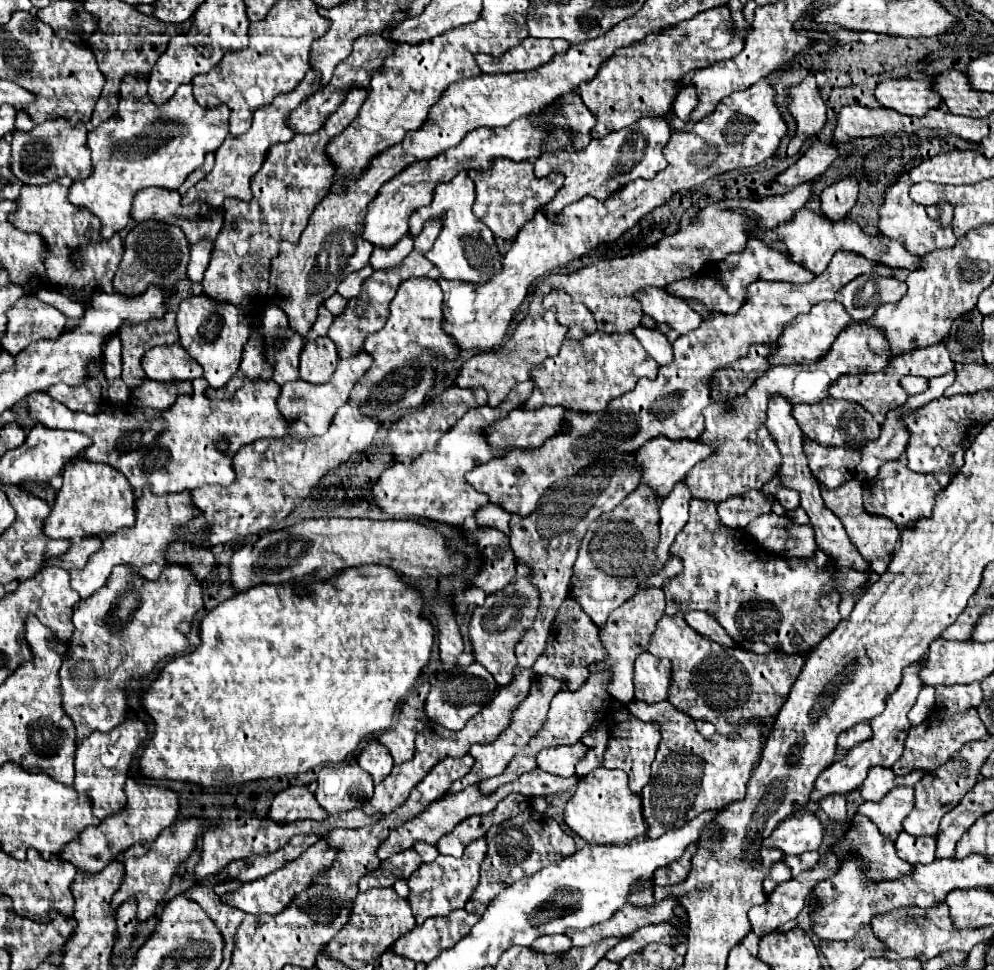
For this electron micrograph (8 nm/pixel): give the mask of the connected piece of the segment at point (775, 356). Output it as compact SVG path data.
M838 301L818 303L816 307L812 307L812 311L808 315L798 317L794 323L790 323L784 329L784 335L780 335L780 339L776 341L776 351L768 357L768 361L772 365L778 365L778 363L800 363L800 361L814 363L816 359L824 357L830 351L836 335L848 325L852 325L852 317L844 311L842 303L838 303Z

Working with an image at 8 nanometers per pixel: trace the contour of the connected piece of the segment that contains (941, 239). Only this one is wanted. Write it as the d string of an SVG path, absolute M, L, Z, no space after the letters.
M902 175L888 191L886 191L886 197L884 197L884 203L880 207L880 219L878 219L878 229L880 233L888 235L888 237L902 237L906 239L908 243L908 249L910 251L916 251L916 255L926 255L930 251L936 251L936 249L946 249L946 247L952 247L956 243L956 237L952 233L952 227L950 225L938 225L934 223L926 211L924 211L924 205L920 203L914 203L908 195L908 189L912 187L912 181L908 175Z

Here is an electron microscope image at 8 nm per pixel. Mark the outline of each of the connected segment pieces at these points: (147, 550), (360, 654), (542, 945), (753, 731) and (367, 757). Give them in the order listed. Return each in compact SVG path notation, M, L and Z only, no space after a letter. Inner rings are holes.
M140 491L136 497L136 525L132 529L124 527L124 531L106 535L102 539L102 547L88 557L86 567L70 569L72 589L80 595L80 599L88 599L100 587L104 587L114 565L132 565L140 577L158 579L160 571L166 567L164 551L174 541L174 531L196 515L198 511L194 511L194 507L190 505L190 491L164 497L156 497L150 491Z
M364 565L364 567L352 567L348 571L342 571L336 579L328 581L328 583L314 583L312 585L312 593L310 595L294 595L292 587L290 585L256 585L244 593L236 593L232 599L220 603L218 607L214 607L204 619L202 619L202 625L200 625L200 645L196 647L194 653L186 655L186 657L176 657L172 663L166 663L158 675L158 679L150 685L150 689L142 695L142 709L154 719L154 735L150 739L150 743L146 745L142 757L140 757L140 765L138 765L138 773L142 777L148 777L148 779L170 779L170 781L182 781L182 783L194 783L194 785L202 785L202 787L226 787L226 785L234 785L234 783L248 783L248 781L258 781L258 779L274 779L274 777L284 777L284 775L298 775L298 773L304 773L308 769L314 769L318 765L324 765L324 763L340 763L346 759L346 755L350 755L358 743L374 733L374 731L384 731L390 727L392 723L392 715L394 715L394 709L396 705L404 699L404 695L414 687L416 679L420 677L422 673L422 667L428 663L430 659L430 649L432 649L432 643L434 643L434 627L430 625L430 621L426 621L422 617L422 597L416 589L408 587L400 575L396 575L394 571L388 571L388 567L378 567L378 565Z
M544 935L530 945L530 949L536 953L562 953L568 951L570 947L572 945L566 935Z
M632 701L628 713L638 719L658 721L662 727L662 743L658 747L656 759L652 763L652 777L642 789L642 815L648 823L646 837L660 837L668 825L656 819L656 809L684 809L682 821L688 821L690 813L700 809L722 809L732 801L740 801L746 795L746 783L752 775L754 765L760 761L760 751L764 743L762 719L742 719L738 733L732 737L714 733L710 739L704 739L694 725L694 719L668 701L648 705L644 701ZM676 797L676 801L672 799ZM674 801L674 807L672 807Z
M370 741L368 745L362 747L362 751L358 755L358 765L364 771L368 771L372 775L374 783L378 785L392 771L394 761L392 761L390 751L384 745L380 745L378 741Z

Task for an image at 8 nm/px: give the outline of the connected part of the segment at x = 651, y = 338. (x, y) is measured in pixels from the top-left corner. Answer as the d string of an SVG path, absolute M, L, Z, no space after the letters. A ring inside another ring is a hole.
M636 327L632 331L640 343L644 345L644 349L650 353L650 357L658 363L658 365L670 365L672 363L672 343L666 339L664 333L660 331L652 331L652 329L646 329L646 327Z

